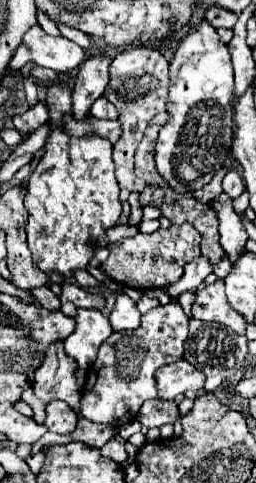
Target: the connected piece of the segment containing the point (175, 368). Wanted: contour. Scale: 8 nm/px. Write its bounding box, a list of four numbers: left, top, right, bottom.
[156,359,204,401]

